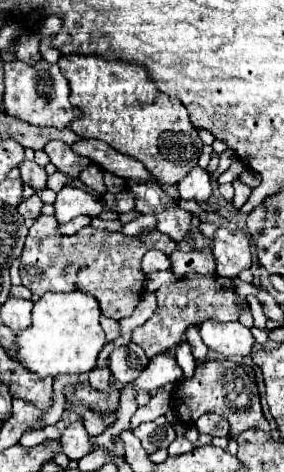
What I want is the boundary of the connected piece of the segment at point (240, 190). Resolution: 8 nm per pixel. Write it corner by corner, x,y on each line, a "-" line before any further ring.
235,180
235,182
233,182
233,186
235,186
233,208
235,208
235,210
239,210
239,208
249,200
249,196
251,196
251,188
249,188
249,186
245,186
245,184
241,184
239,180

